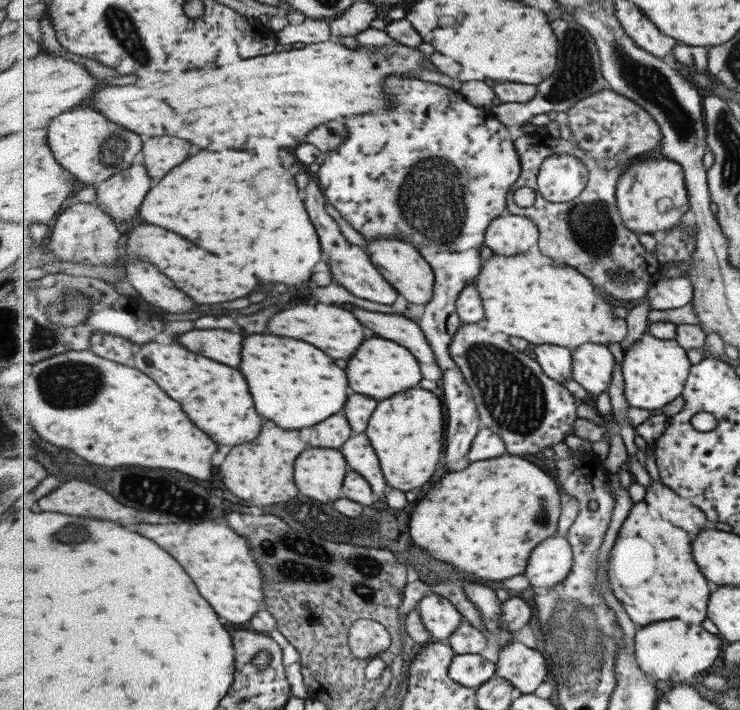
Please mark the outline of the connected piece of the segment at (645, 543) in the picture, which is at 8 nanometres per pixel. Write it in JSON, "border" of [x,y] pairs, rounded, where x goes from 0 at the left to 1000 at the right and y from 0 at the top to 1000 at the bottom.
{"border":[[[874,707],[858,715],[839,739],[822,789],[820,810],[830,839],[845,854],[861,879],[920,870],[947,879],[955,870],[955,848],[961,828],[936,789],[934,758],[889,720],[877,720]]]}

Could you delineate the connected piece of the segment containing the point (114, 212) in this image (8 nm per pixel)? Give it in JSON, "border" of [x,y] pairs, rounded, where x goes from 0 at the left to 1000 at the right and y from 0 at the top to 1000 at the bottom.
{"border":[[[188,225],[147,254],[130,262],[130,283],[142,300],[149,301],[158,314],[173,313],[188,300],[188,293],[207,265],[207,254],[199,245],[200,237]]]}

